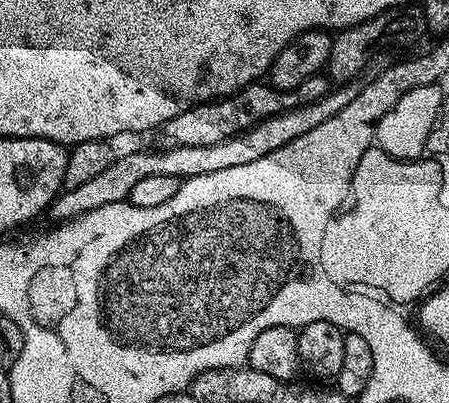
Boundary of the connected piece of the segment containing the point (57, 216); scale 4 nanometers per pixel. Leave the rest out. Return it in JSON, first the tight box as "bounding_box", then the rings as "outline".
{"bounding_box":[47,80,362,223],"outline":[[[353,80],[329,89],[326,96],[322,96],[318,100],[314,100],[310,104],[302,104],[298,108],[290,108],[281,114],[270,116],[266,120],[262,120],[258,124],[251,126],[249,130],[243,130],[241,134],[230,136],[226,140],[220,140],[218,144],[196,144],[194,146],[168,146],[164,150],[136,150],[133,154],[124,154],[113,157],[110,168],[104,169],[99,176],[93,176],[86,184],[78,184],[78,188],[64,188],[56,195],[52,205],[48,207],[47,217],[52,217],[53,223],[69,222],[71,218],[82,216],[86,212],[90,212],[94,208],[102,208],[102,204],[112,204],[114,202],[122,202],[127,199],[130,188],[134,188],[134,184],[144,179],[145,176],[174,176],[178,179],[193,178],[194,176],[210,176],[210,172],[222,172],[226,168],[239,168],[242,164],[250,164],[254,160],[262,160],[262,156],[270,156],[270,152],[274,152],[278,148],[282,148],[286,144],[290,144],[290,140],[298,140],[298,136],[306,136],[306,132],[318,128],[318,124],[322,124],[326,120],[330,120],[330,116],[338,116],[338,112],[342,112],[342,108],[346,108],[346,104],[350,104],[350,100],[354,100],[354,96],[358,96],[362,86],[359,81]]]}

